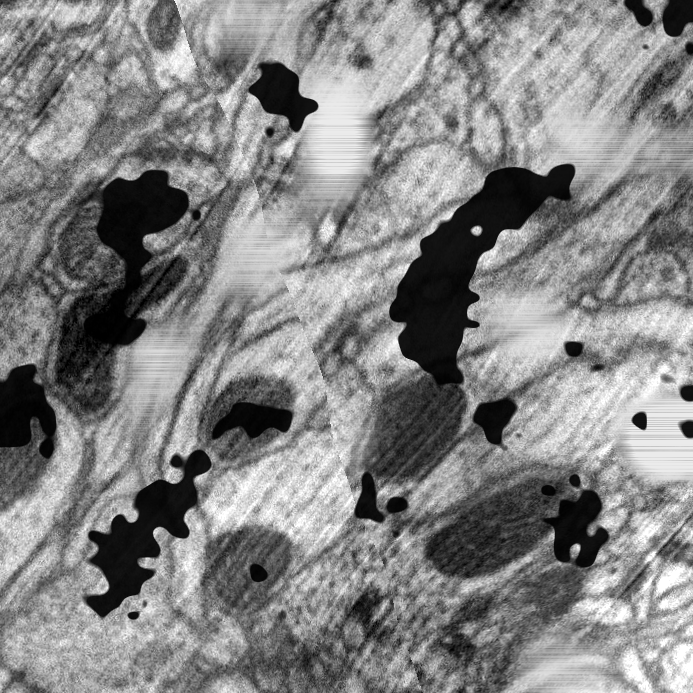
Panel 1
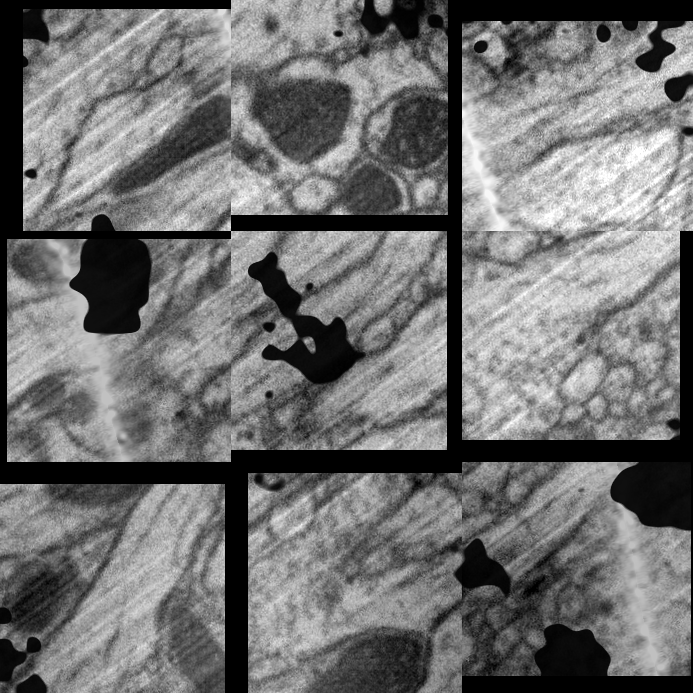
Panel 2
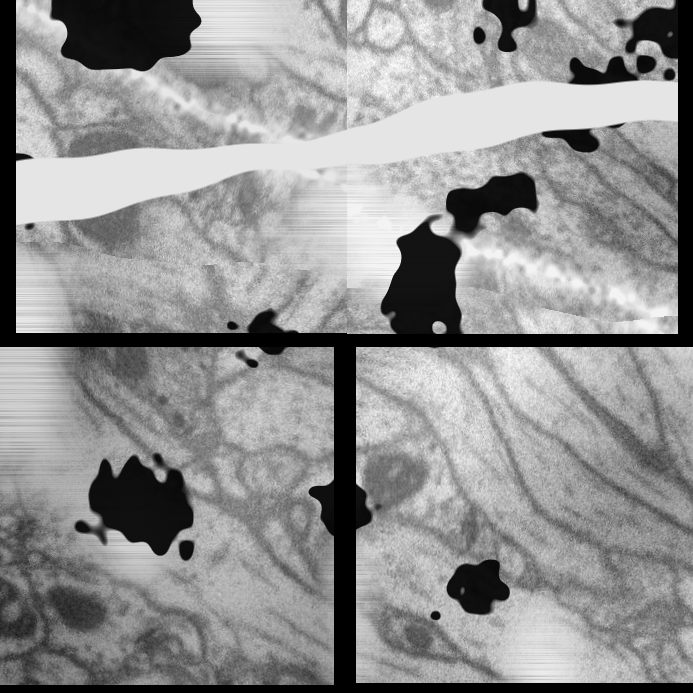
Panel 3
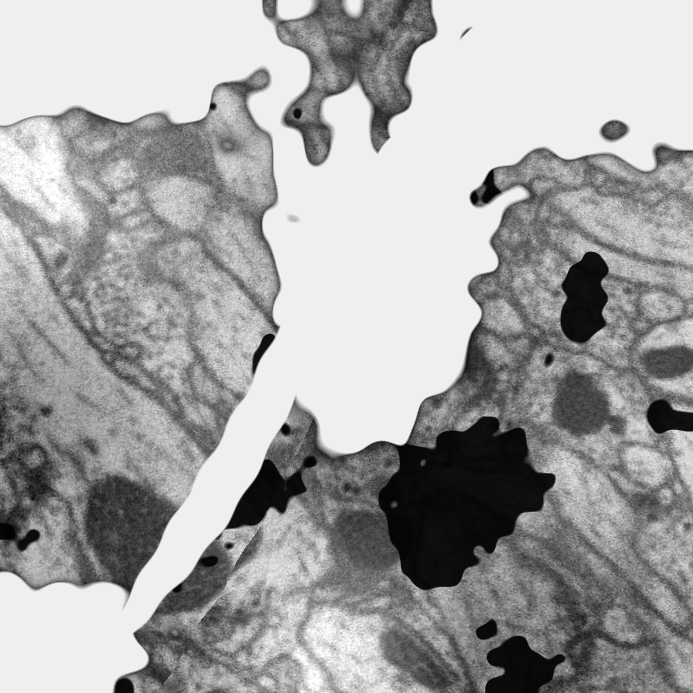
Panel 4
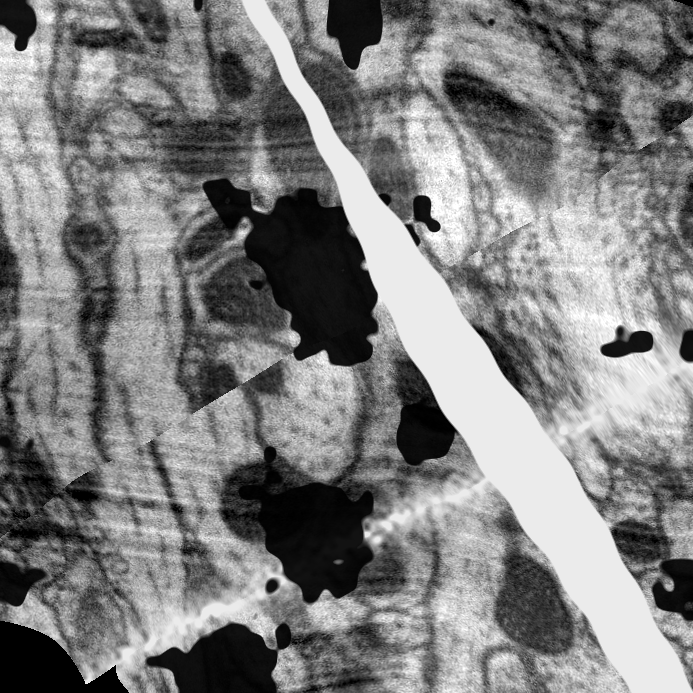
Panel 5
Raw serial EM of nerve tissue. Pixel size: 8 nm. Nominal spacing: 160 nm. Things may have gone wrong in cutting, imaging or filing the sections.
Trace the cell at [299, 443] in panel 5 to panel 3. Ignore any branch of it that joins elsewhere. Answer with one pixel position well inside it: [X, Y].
[265, 407]

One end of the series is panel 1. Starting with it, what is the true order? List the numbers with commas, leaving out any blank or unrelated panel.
1, 4, 3, 2, 5

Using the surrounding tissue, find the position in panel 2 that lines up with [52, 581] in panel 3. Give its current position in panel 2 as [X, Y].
[343, 87]

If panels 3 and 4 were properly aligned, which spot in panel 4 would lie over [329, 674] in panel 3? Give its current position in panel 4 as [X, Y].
[16, 326]

